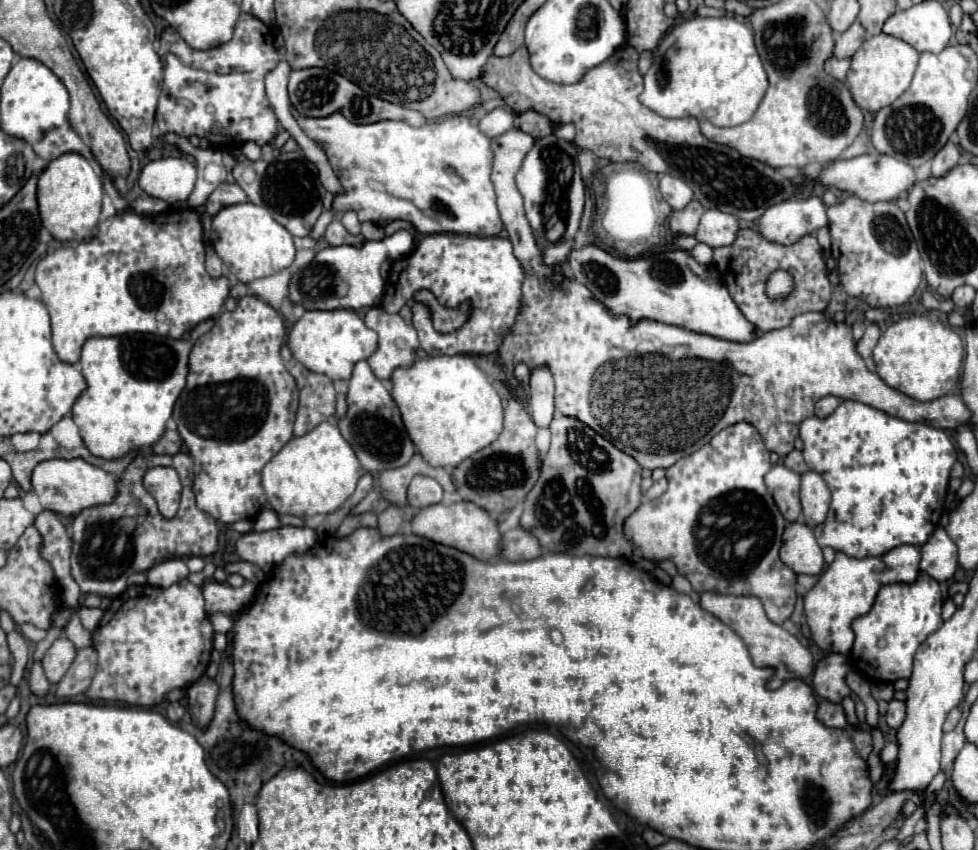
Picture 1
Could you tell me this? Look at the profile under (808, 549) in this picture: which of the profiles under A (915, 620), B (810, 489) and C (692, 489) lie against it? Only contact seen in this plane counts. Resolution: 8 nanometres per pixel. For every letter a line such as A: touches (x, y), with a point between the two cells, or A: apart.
A: apart
B: touches (806, 524)
C: touches (779, 553)

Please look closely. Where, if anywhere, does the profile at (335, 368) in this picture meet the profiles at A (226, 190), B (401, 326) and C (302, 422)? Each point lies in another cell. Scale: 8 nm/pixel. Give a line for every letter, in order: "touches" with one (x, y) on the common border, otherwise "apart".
A: apart
B: touches (374, 332)
C: touches (308, 368)

